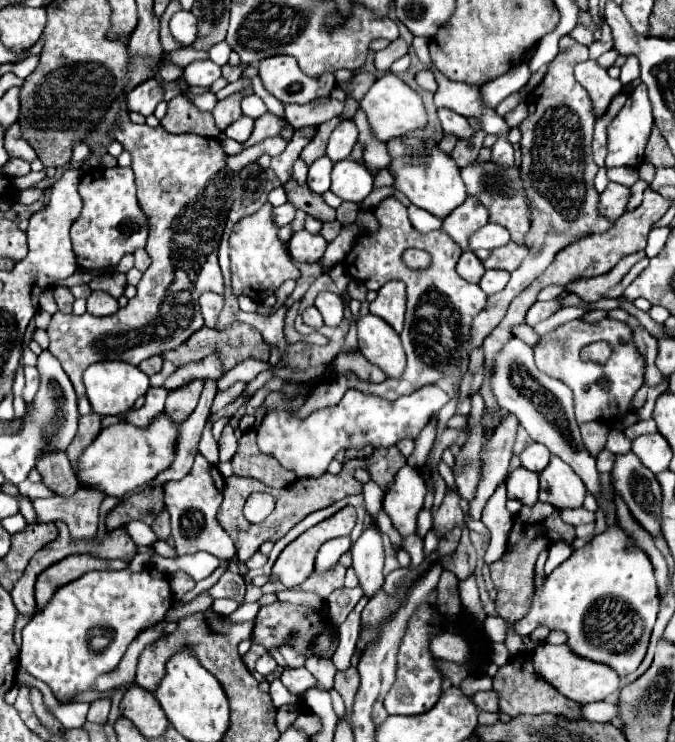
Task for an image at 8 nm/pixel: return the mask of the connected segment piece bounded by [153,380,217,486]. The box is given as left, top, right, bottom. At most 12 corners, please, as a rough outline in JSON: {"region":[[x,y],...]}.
{"region":[[207,380],[197,410],[179,428],[175,458],[153,486],[189,474],[215,394]]}

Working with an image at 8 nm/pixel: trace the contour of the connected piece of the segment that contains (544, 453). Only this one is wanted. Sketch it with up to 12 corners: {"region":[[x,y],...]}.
{"region":[[529,444],[521,454],[521,466],[541,472],[549,464],[549,450]]}

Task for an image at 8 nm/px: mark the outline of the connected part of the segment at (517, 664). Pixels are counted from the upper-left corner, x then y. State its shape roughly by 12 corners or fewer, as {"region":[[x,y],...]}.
{"region":[[527,652],[499,668],[493,690],[511,718],[545,712],[579,718],[533,674]]}

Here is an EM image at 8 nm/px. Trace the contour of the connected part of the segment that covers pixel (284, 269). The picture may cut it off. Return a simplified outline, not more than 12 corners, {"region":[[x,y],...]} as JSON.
{"region":[[271,204],[229,238],[235,296],[263,302],[301,274]]}

